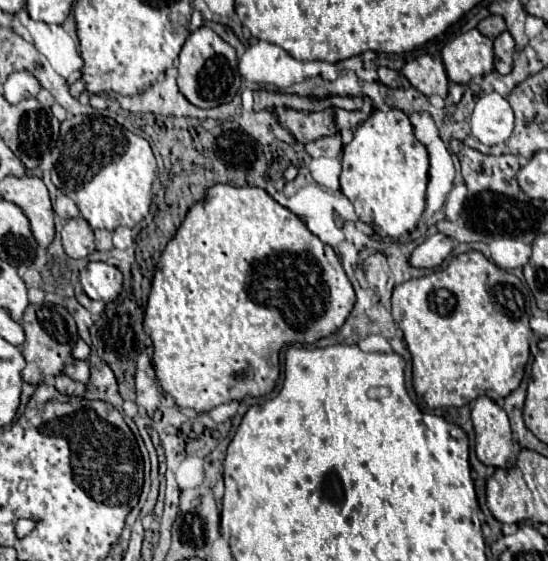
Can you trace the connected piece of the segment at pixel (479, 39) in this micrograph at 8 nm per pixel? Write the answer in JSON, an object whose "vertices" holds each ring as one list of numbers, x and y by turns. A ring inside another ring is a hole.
{"vertices":[[471,29,441,51,443,65,449,81,467,85,473,77,481,77,493,71,493,43,477,29]]}

